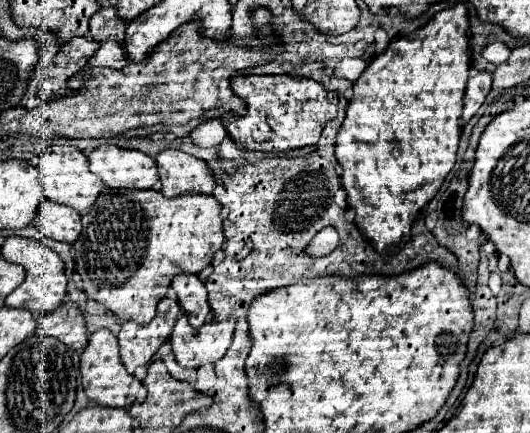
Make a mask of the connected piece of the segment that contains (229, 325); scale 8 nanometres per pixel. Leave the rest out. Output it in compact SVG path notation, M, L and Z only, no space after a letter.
M181 315L171 333L171 347L175 361L185 369L199 369L213 365L225 357L235 331L235 321L227 319L221 323L205 323L193 329L187 317Z

